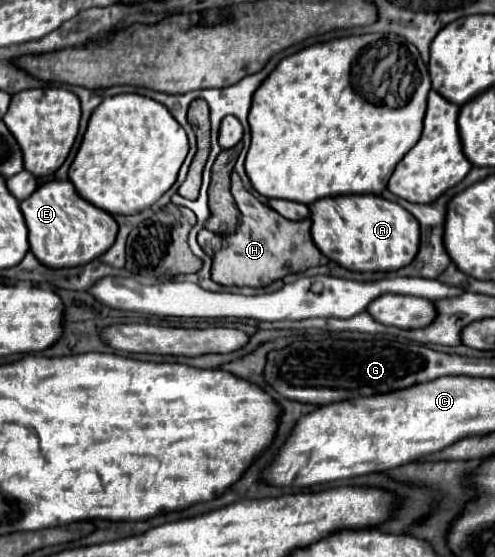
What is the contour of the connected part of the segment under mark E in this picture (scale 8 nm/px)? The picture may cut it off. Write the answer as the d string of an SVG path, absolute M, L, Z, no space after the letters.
M54 179L44 183L26 201L20 203L20 209L28 227L30 251L46 267L62 269L86 265L88 261L100 257L116 241L118 223L114 217L84 201L70 181Z

